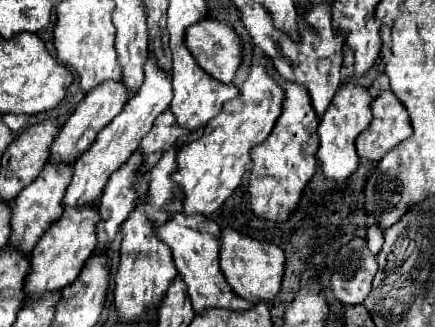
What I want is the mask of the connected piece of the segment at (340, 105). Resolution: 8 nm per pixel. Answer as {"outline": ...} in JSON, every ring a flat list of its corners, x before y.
{"outline":[[346,84,336,92,336,96,332,98,332,104,328,106,324,116,320,118,320,124,318,124,320,146,318,146,316,158,320,160,322,174,328,180,336,182,334,190,338,194,346,190,346,182,348,182,350,174,356,172,356,168,358,168,358,154,356,154,356,148,354,148,354,140,362,130,368,128,368,124,372,120,370,102,372,102,372,96,368,94,366,88,356,86,356,84]]}

